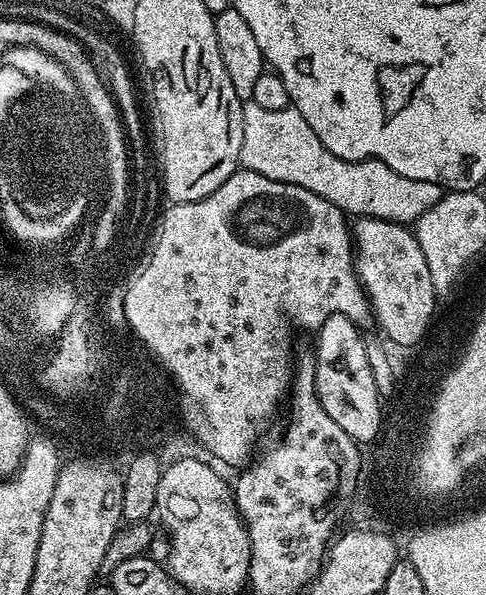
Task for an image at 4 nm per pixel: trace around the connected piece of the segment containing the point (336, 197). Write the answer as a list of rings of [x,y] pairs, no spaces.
[[[252,99],[241,106],[243,115],[243,147],[241,148],[240,164],[244,168],[255,171],[267,179],[275,179],[279,183],[291,183],[295,187],[303,187],[307,191],[315,191],[327,203],[340,207],[342,213],[350,218],[373,218],[387,220],[391,223],[412,226],[429,208],[439,203],[443,196],[440,185],[427,183],[419,179],[407,179],[407,175],[399,175],[399,171],[391,171],[387,163],[382,161],[344,161],[339,155],[331,155],[323,143],[319,143],[319,135],[307,127],[307,119],[299,115],[299,111],[292,107],[283,111],[266,111],[259,107]]]

